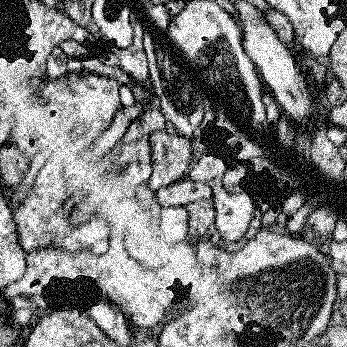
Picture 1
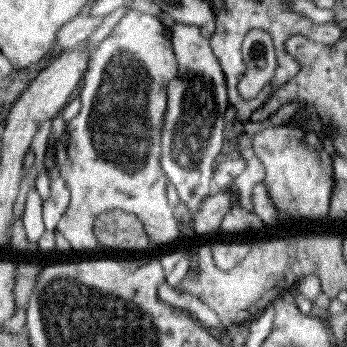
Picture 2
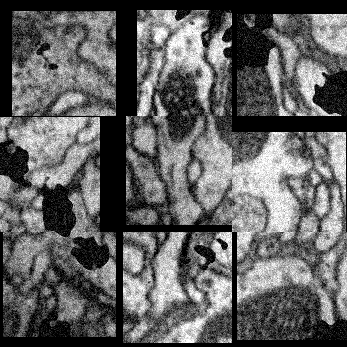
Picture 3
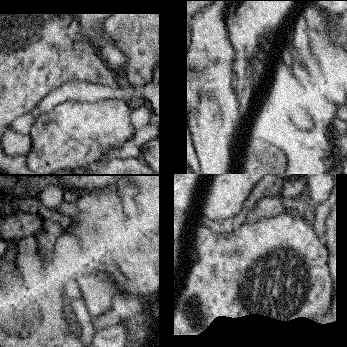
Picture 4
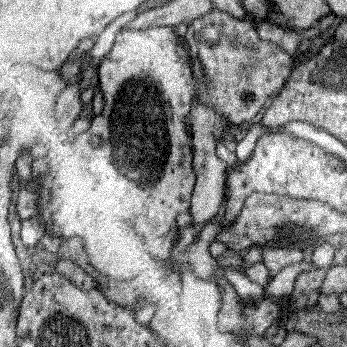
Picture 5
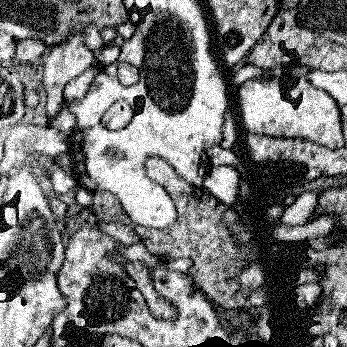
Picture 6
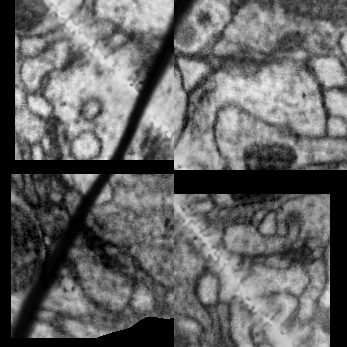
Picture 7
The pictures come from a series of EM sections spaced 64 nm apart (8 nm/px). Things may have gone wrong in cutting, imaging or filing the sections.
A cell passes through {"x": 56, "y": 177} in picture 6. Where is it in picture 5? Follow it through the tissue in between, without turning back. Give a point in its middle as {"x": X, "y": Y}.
{"x": 31, "y": 231}

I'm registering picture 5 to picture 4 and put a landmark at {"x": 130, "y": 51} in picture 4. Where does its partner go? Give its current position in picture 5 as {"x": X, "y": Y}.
{"x": 253, "y": 89}

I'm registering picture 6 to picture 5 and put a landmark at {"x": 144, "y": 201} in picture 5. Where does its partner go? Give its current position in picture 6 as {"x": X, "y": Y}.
{"x": 175, "y": 131}

